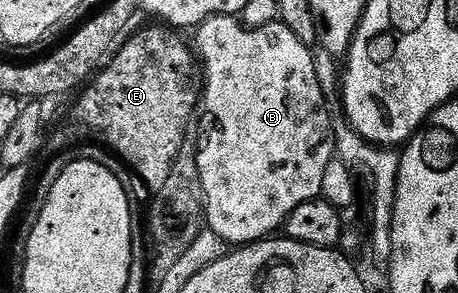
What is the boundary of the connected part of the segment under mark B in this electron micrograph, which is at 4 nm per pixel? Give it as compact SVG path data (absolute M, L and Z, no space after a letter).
M211 16L200 24L194 33L197 56L205 65L205 87L201 92L201 111L207 116L206 132L209 134L207 148L203 148L203 184L207 184L207 202L204 204L205 224L213 234L217 234L228 246L246 246L268 239L272 234L286 225L290 215L303 203L322 197L321 182L325 178L325 169L329 162L336 159L335 136L331 128L331 113L326 97L314 69L315 58L310 47L302 44L301 39L293 34L282 22L266 24L260 28L247 28L233 16Z

